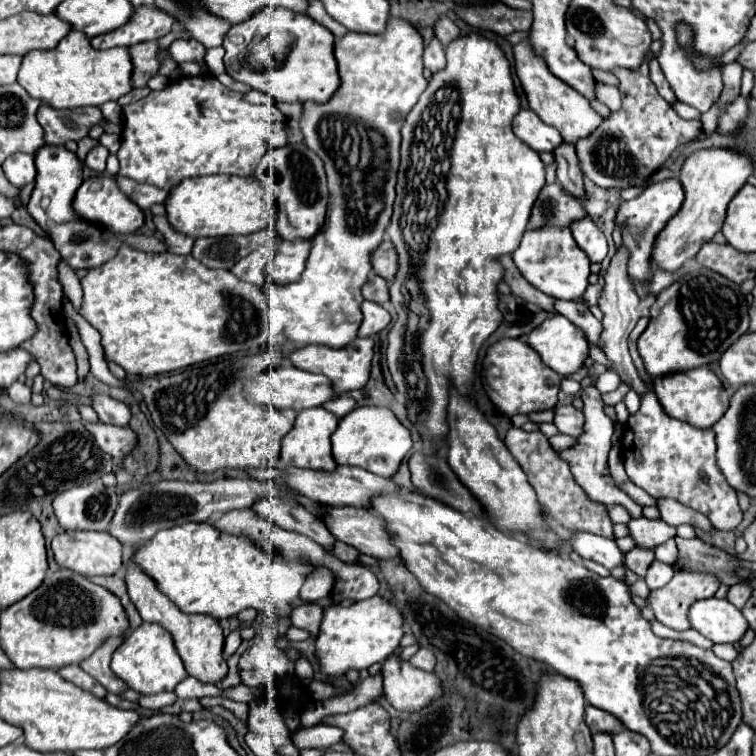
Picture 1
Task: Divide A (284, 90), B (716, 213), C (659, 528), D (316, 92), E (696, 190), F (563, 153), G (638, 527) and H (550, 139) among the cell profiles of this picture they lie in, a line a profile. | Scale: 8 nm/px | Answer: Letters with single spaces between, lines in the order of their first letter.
A D
B E
C G
F
H

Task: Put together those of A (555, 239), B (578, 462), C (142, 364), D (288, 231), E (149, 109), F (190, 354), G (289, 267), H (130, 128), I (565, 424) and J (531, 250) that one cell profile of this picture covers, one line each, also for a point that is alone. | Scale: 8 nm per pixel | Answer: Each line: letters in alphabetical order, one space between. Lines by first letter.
A J
B
C F
D
E H
G
I

